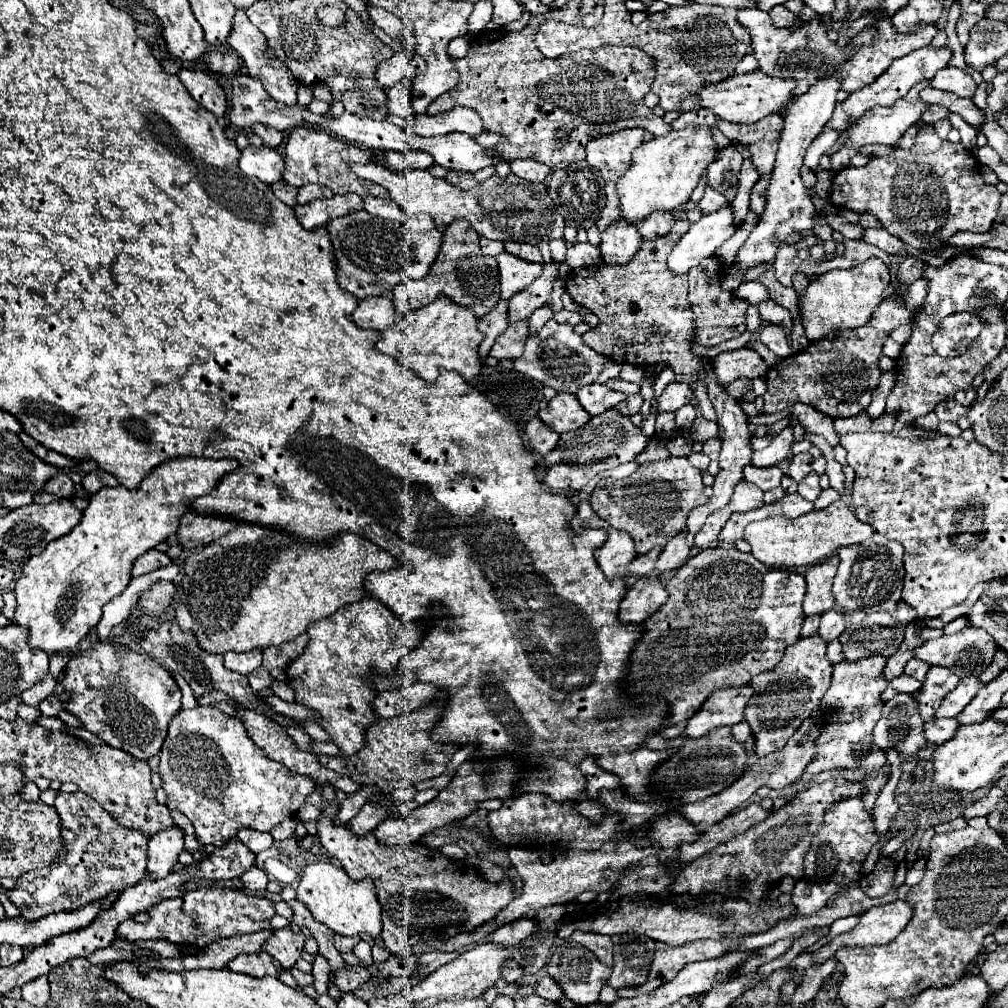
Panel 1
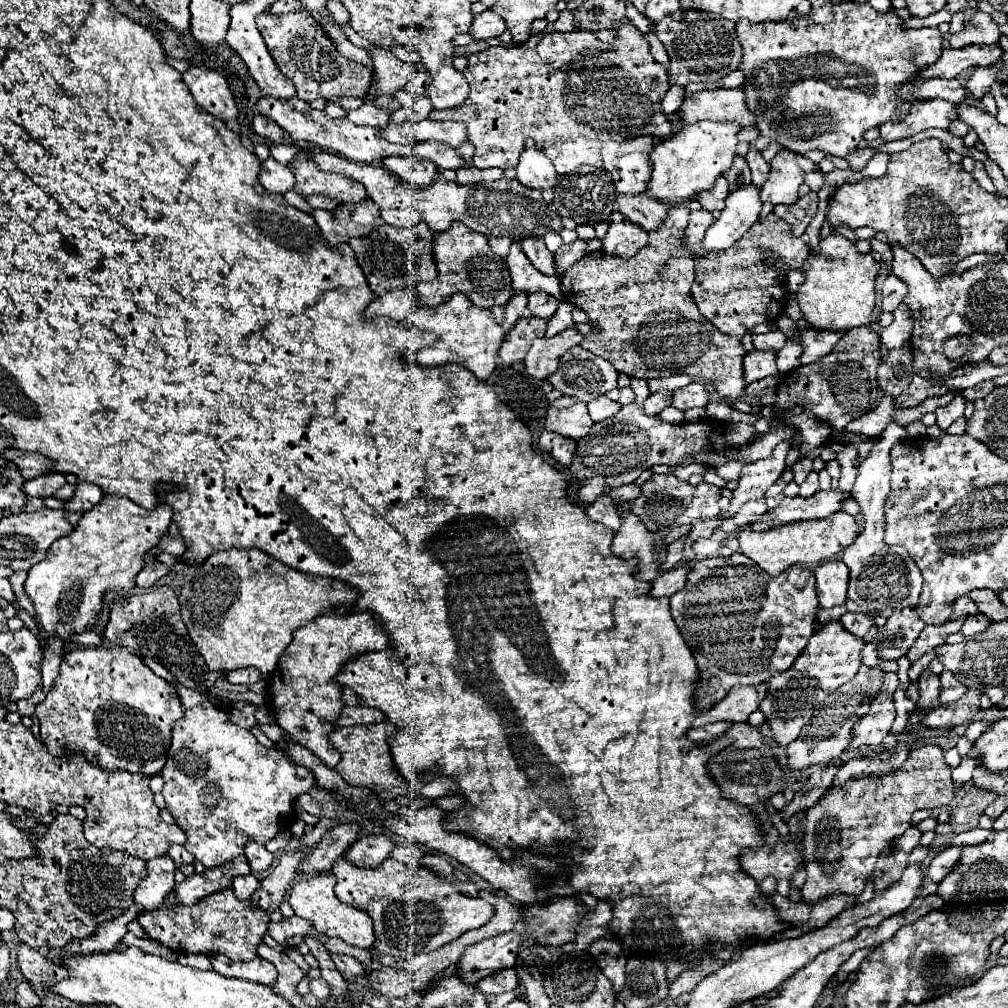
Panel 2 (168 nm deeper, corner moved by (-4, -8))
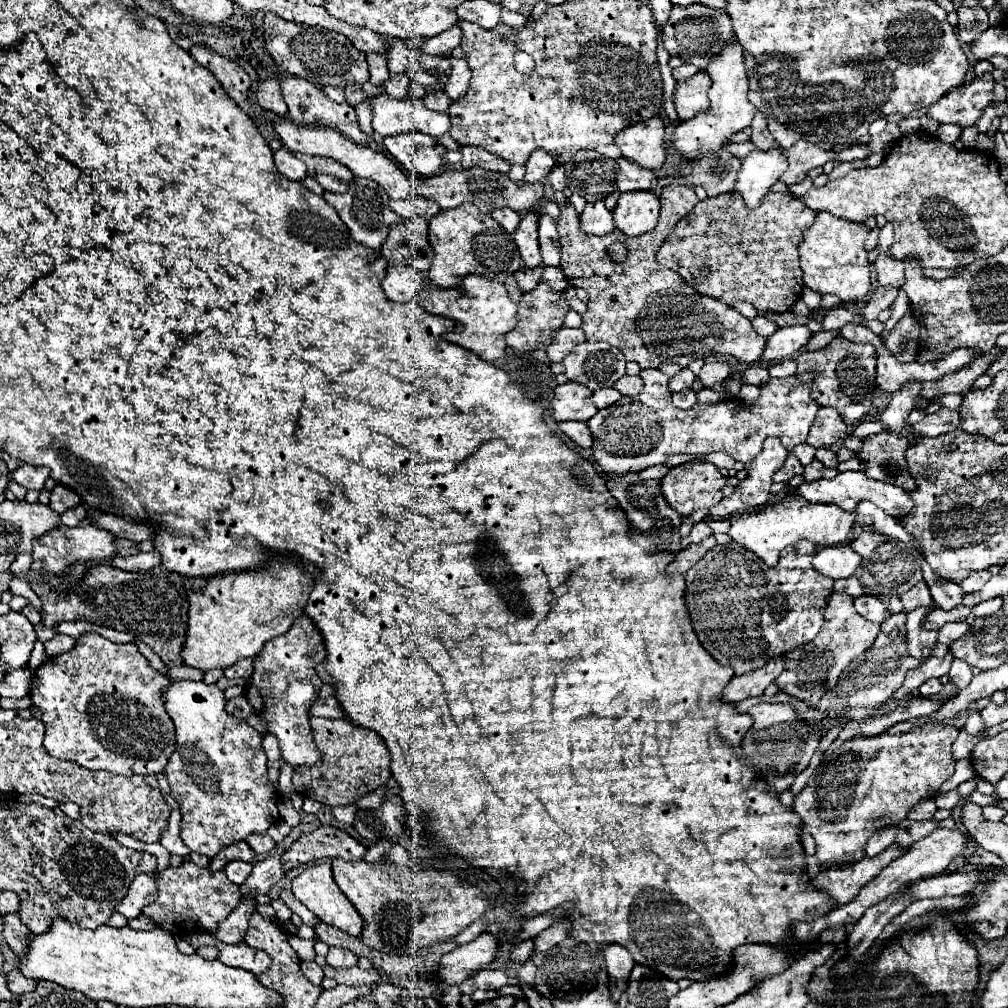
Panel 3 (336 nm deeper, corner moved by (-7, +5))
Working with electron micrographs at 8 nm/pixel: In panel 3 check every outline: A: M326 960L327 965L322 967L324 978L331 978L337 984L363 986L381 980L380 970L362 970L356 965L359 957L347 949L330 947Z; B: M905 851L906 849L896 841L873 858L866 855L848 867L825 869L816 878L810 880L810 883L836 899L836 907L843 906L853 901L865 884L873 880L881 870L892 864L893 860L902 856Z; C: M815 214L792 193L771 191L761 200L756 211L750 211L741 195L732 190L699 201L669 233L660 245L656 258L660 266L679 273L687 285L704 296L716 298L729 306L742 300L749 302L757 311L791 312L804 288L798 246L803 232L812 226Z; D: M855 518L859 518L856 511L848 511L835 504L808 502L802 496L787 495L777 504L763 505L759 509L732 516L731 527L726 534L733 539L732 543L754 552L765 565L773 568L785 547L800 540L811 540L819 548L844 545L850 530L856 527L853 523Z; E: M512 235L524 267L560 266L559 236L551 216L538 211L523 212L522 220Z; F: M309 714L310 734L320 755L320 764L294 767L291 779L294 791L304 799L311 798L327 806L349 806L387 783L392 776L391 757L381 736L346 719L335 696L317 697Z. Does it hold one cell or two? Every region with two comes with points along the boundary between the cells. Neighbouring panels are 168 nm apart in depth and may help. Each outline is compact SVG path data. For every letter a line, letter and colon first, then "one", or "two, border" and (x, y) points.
A: two, border (327, 965), (334, 968), (347, 968), (356, 965)
B: one
C: one
D: one
E: two, border (540, 214), (537, 221), (537, 239), (542, 264)
F: two, border (310, 717), (342, 717), (345, 719)

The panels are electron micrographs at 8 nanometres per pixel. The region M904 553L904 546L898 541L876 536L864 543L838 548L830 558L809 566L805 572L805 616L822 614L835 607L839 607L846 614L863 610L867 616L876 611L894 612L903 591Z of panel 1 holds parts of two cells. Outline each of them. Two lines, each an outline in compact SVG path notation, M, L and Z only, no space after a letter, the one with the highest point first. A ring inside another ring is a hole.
M880 536L864 543L838 548L839 567L832 587L837 607L846 614L863 610L867 616L876 611L894 612L903 591L904 553L904 546L898 541Z
M837 552L825 561L809 566L808 571L805 572L807 583L807 592L803 600L805 616L822 614L837 607L832 587L838 567L839 555Z

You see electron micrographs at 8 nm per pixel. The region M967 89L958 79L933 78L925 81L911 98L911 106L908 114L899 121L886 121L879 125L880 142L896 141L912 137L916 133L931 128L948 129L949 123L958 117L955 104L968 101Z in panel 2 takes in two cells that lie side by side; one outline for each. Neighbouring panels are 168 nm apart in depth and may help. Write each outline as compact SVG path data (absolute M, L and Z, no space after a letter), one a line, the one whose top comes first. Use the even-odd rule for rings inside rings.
M933 78L925 81L923 85L914 93L911 100L935 100L957 104L968 101L967 89L962 86L958 79Z
M942 99L911 100L910 110L903 118L879 125L879 141L892 142L906 139L931 128L946 130L949 123L957 117L957 110L953 103Z

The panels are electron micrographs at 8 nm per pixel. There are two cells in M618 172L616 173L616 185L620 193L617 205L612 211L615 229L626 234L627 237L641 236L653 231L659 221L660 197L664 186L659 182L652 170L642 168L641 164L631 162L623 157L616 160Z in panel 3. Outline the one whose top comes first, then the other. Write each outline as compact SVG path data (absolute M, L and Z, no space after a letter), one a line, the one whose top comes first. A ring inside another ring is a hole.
M623 157L616 160L618 172L616 185L619 193L631 191L650 191L661 197L664 186L652 170L642 168L641 164L631 162Z
M650 191L620 193L612 211L615 229L627 237L653 231L659 221L660 197Z

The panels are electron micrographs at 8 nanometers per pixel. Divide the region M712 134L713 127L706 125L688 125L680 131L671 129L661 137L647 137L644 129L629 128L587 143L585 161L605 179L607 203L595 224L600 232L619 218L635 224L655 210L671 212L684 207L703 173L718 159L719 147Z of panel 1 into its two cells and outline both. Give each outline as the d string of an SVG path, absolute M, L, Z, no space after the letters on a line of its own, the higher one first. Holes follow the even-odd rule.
M688 125L684 129L671 129L661 137L648 136L633 152L632 163L617 181L621 218L635 224L655 210L667 212L684 207L700 178L719 156L719 147L712 137L713 127Z
M629 128L616 131L616 133L610 133L610 135L601 135L597 139L592 139L587 143L585 149L586 158L585 161L590 164L591 167L595 167L602 177L605 179L605 192L607 195L607 203L600 212L600 218L595 224L598 229L604 231L607 225L617 221L621 218L621 210L619 204L618 193L616 190L617 181L622 177L623 173L626 173L632 163L633 152L639 147L643 141L645 141L647 133L642 128Z

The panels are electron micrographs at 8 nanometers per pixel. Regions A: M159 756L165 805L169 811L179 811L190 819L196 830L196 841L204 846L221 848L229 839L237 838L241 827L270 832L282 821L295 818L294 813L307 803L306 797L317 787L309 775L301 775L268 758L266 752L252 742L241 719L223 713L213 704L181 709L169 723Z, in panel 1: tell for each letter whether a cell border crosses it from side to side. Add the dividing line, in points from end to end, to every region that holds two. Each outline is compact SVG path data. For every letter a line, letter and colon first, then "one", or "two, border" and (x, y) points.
A: one

